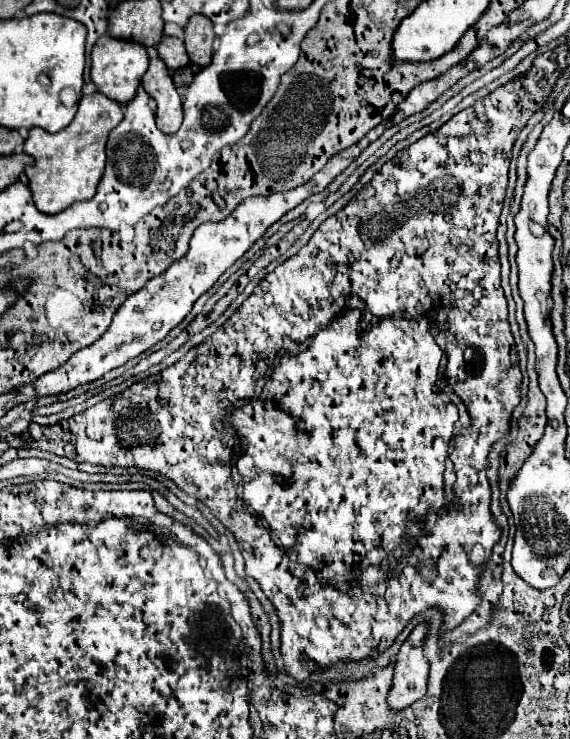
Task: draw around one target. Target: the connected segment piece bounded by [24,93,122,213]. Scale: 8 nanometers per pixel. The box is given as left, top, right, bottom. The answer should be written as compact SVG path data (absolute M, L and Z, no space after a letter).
M92 93L92 95L86 95L78 101L78 111L76 111L72 123L68 127L64 127L62 131L48 133L42 127L30 129L30 135L24 143L24 151L28 155L32 155L36 159L36 163L26 169L26 175L30 181L34 203L42 213L58 213L58 211L66 209L68 205L72 205L74 201L86 201L86 199L94 197L96 185L102 177L104 163L106 163L106 153L104 153L106 137L120 121L122 121L122 107L102 93Z

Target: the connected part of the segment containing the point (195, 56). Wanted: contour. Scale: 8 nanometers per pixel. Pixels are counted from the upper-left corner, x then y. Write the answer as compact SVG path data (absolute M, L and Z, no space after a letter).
M192 15L184 31L188 57L194 61L194 65L206 67L212 59L212 43L216 37L212 31L212 21L204 15Z

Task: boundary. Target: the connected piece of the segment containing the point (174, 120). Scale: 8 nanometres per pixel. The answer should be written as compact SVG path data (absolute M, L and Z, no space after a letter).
M160 57L150 59L150 67L142 77L142 87L158 103L156 123L162 133L176 133L182 125L182 99L174 89L170 69Z

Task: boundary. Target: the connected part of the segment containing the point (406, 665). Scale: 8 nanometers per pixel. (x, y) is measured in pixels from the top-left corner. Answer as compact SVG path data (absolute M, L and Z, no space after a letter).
M416 625L396 655L394 679L386 697L388 707L394 713L414 705L426 693L428 661L422 651L424 635L426 635L426 625Z

